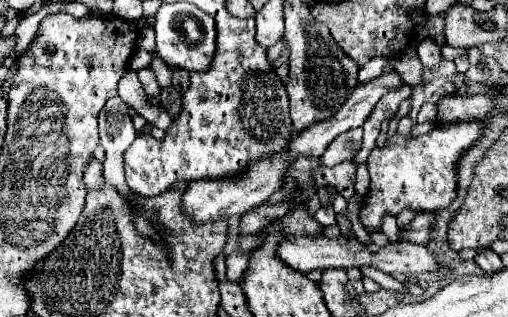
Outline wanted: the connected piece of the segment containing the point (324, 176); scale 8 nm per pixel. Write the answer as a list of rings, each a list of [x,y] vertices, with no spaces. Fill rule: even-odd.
[[[344,161],[336,167],[318,165],[312,171],[312,183],[316,185],[316,189],[324,185],[334,185],[346,201],[354,197],[354,177],[356,177],[356,165],[352,161]]]

